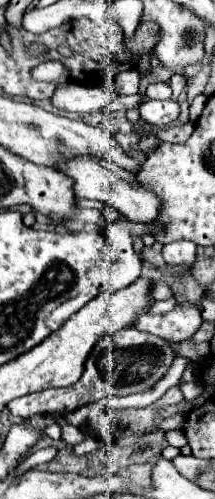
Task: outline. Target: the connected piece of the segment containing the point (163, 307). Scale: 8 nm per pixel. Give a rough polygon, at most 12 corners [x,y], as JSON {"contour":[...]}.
{"contour":[[177,298],[155,302],[149,314],[167,314],[175,308]]}

